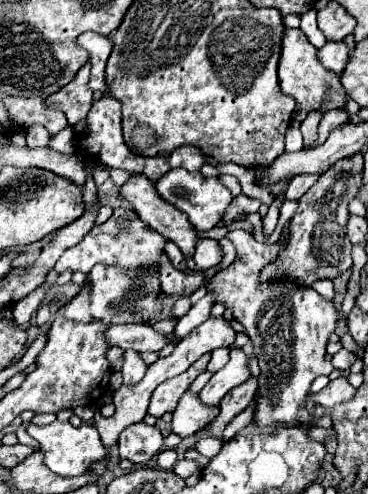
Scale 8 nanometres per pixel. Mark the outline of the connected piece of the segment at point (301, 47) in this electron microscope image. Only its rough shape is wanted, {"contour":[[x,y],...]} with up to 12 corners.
{"contour":[[286,29],[278,77],[294,121],[346,107],[302,29]]}

